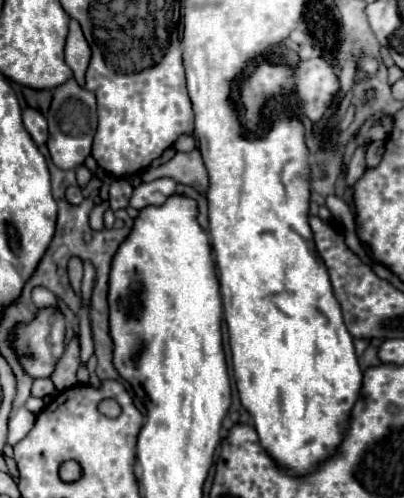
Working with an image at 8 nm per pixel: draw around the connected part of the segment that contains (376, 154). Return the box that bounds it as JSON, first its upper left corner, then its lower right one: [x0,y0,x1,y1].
[365,140,385,168]

